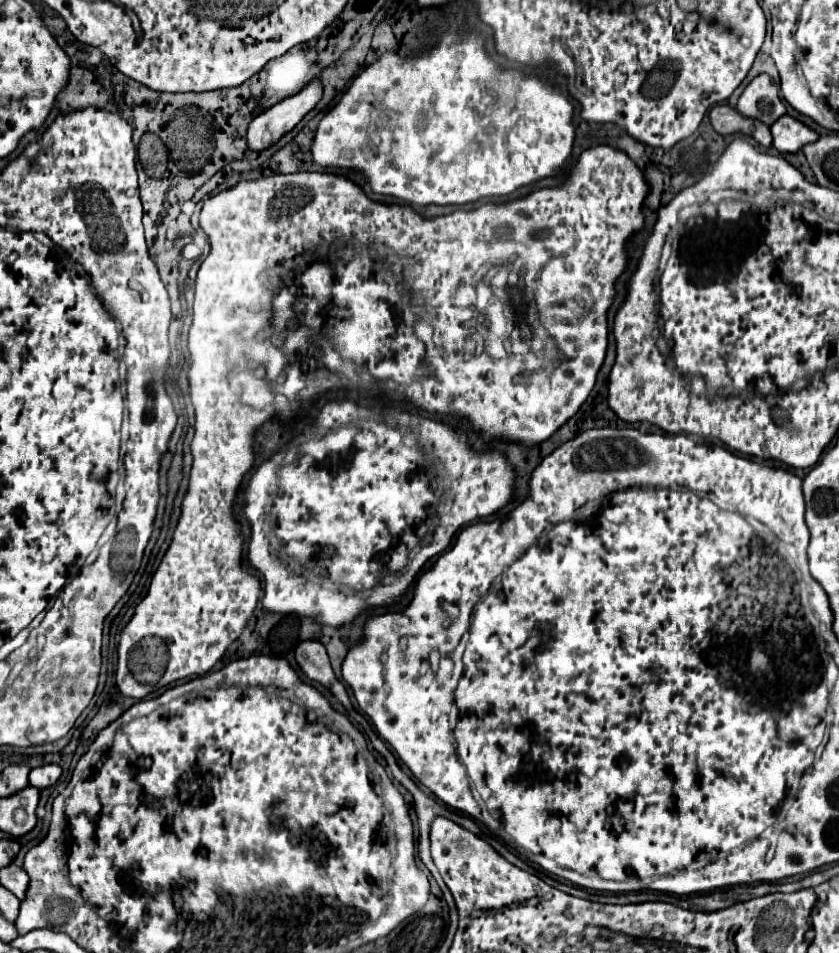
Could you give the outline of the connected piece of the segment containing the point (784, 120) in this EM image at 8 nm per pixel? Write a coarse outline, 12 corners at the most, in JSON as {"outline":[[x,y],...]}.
{"outline":[[778,118],[772,126],[778,152],[798,152],[818,134],[792,118]]}

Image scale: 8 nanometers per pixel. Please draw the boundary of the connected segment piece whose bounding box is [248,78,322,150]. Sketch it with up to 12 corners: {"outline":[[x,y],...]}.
{"outline":[[322,82],[260,112],[248,126],[250,150],[290,132],[322,98]]}

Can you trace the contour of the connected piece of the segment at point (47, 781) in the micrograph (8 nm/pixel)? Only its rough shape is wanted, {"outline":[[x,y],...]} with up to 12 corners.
{"outline":[[58,764],[32,768],[30,784],[52,786],[62,774]]}

